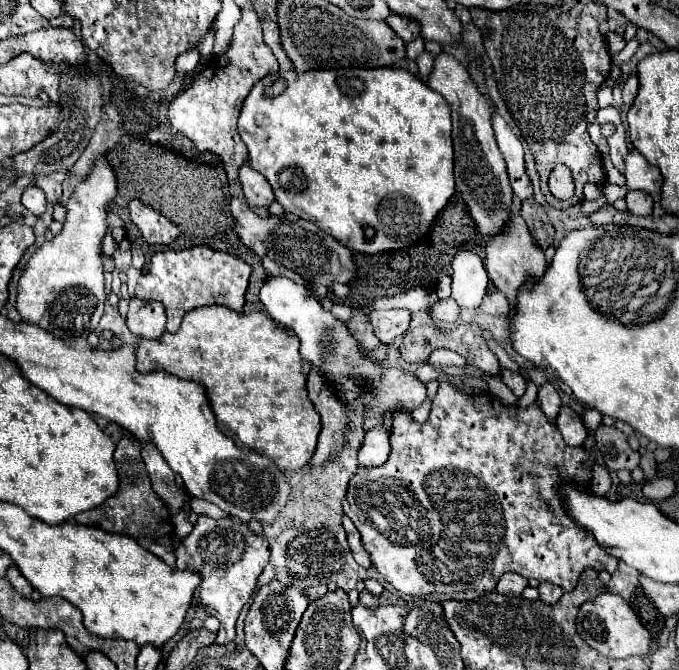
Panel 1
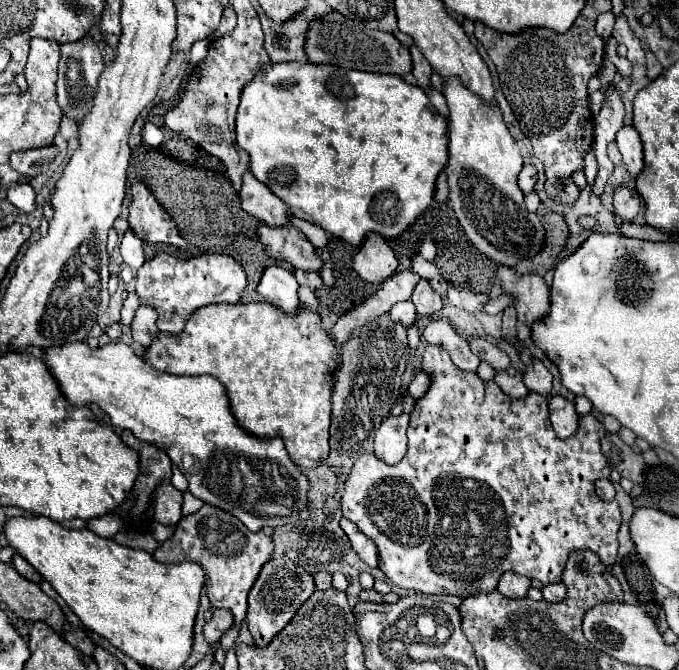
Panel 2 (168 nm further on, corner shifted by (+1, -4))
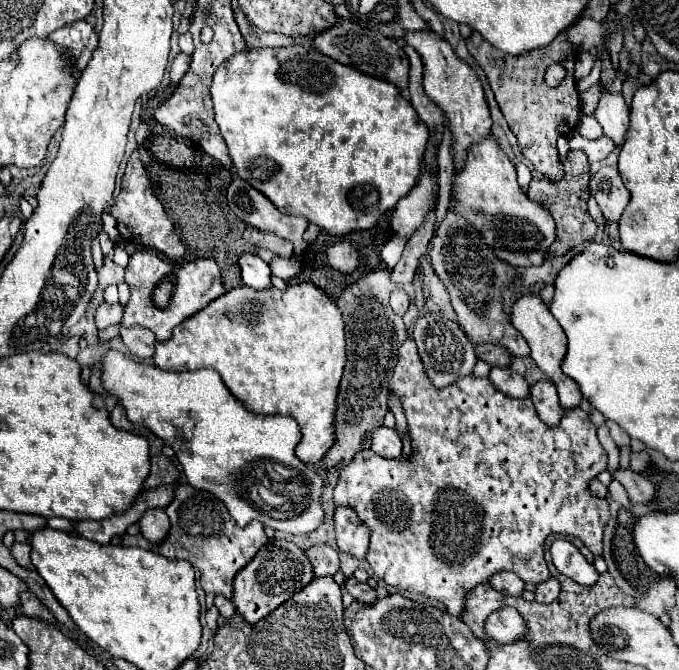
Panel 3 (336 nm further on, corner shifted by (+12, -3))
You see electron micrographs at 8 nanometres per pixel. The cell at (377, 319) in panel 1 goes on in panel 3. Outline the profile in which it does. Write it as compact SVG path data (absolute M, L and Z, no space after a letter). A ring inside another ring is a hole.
M394 289L392 291L392 297L390 297L390 305L392 309L398 313L398 315L404 315L410 307L410 295L404 291L404 289Z

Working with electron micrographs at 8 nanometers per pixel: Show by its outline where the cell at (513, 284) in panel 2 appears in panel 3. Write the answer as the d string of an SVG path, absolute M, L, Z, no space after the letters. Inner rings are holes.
M526 295L522 299L518 299L512 307L512 323L514 327L522 333L522 337L526 339L528 347L530 347L530 357L536 361L536 365L554 381L556 389L558 389L558 397L560 397L560 405L564 409L572 409L580 403L582 395L580 395L580 389L576 387L576 381L570 379L568 375L562 373L560 365L564 361L564 355L566 355L566 337L564 337L564 331L562 327L558 325L558 321L554 319L554 315L548 311L548 305L542 303L540 297L536 295Z

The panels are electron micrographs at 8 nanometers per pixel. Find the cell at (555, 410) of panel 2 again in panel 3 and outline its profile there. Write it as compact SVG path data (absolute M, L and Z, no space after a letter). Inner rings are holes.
M538 381L530 387L530 399L538 411L538 417L548 425L554 427L562 419L562 405L558 403L556 387L550 381Z

